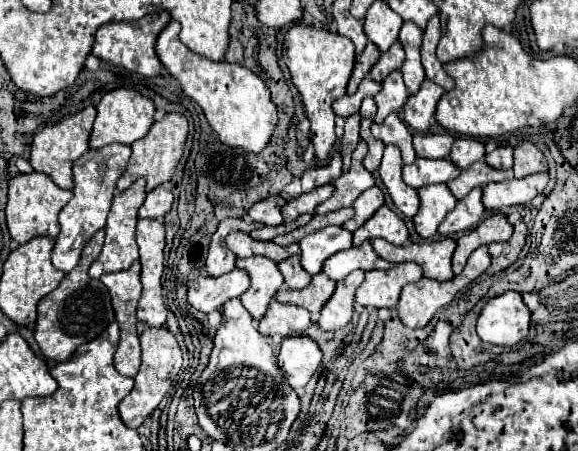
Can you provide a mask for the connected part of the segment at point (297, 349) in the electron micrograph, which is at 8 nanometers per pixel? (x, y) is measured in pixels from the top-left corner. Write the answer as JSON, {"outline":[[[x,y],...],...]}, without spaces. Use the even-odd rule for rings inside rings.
{"outline":[[[291,336],[281,344],[279,368],[283,370],[287,384],[291,384],[297,394],[303,394],[303,388],[321,366],[321,360],[323,352],[319,350],[317,342],[307,336]]]}

